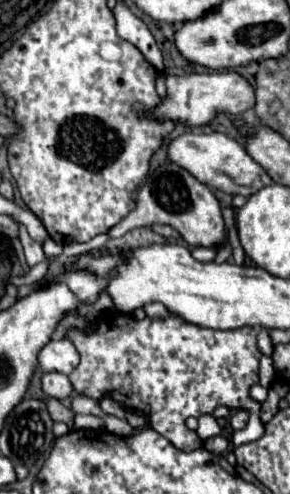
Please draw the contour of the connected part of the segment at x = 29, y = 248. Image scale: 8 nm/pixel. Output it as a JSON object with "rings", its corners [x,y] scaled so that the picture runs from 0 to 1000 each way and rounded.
{"rings":[[[62,451],[66,455],[66,484],[83,502],[90,530],[103,540],[117,540],[124,534],[152,524],[152,510],[145,496],[114,488],[83,455]]]}

